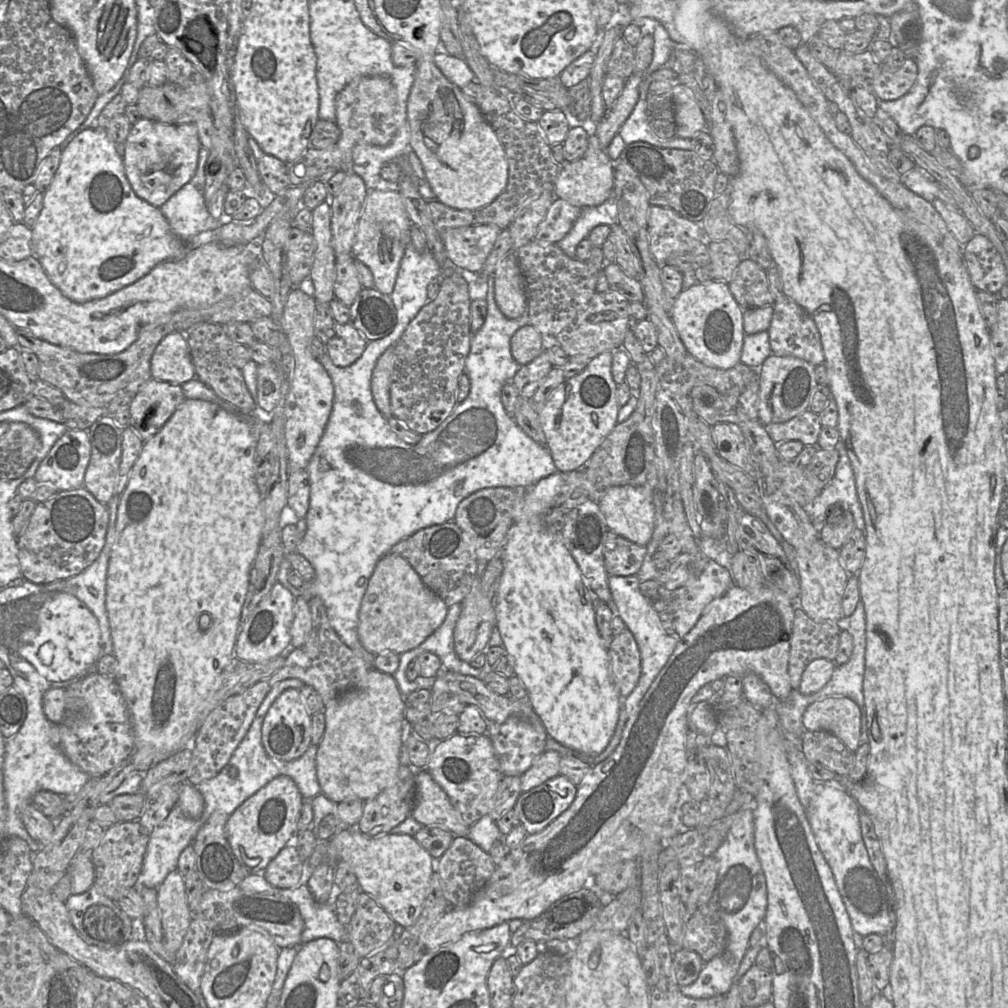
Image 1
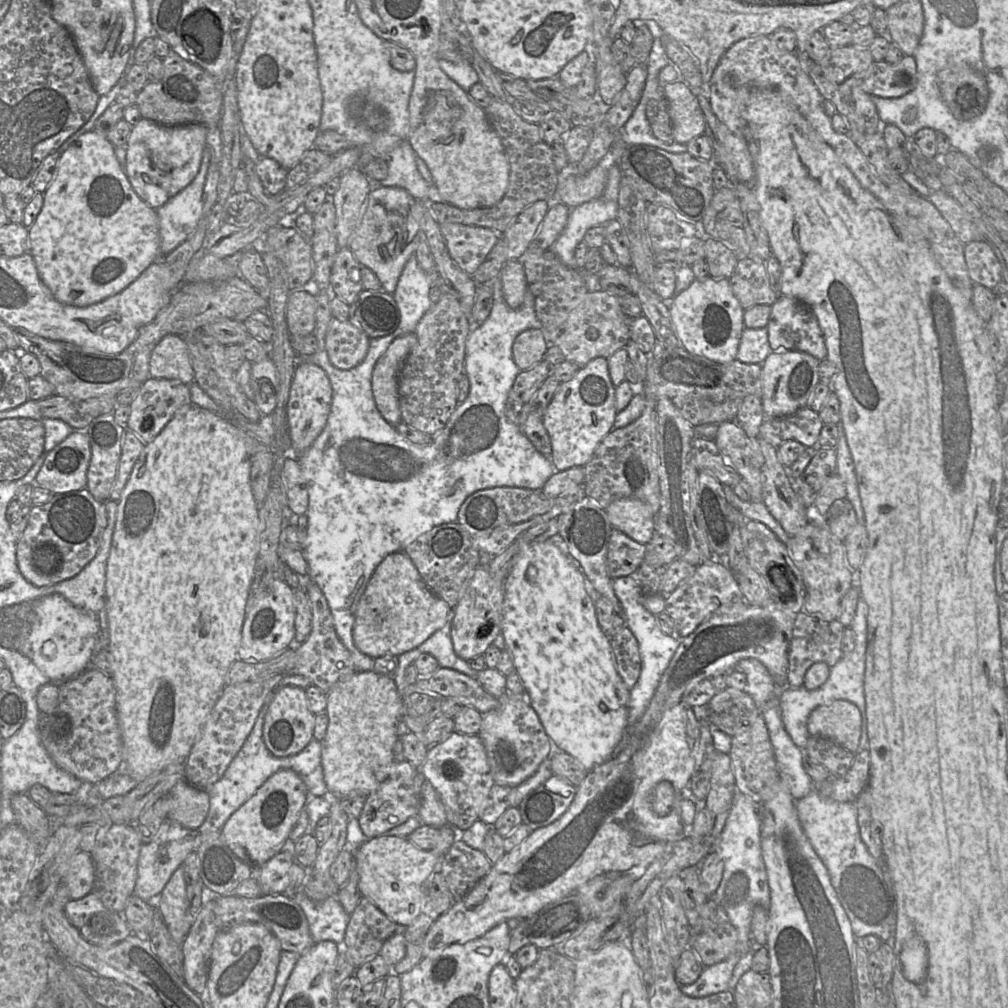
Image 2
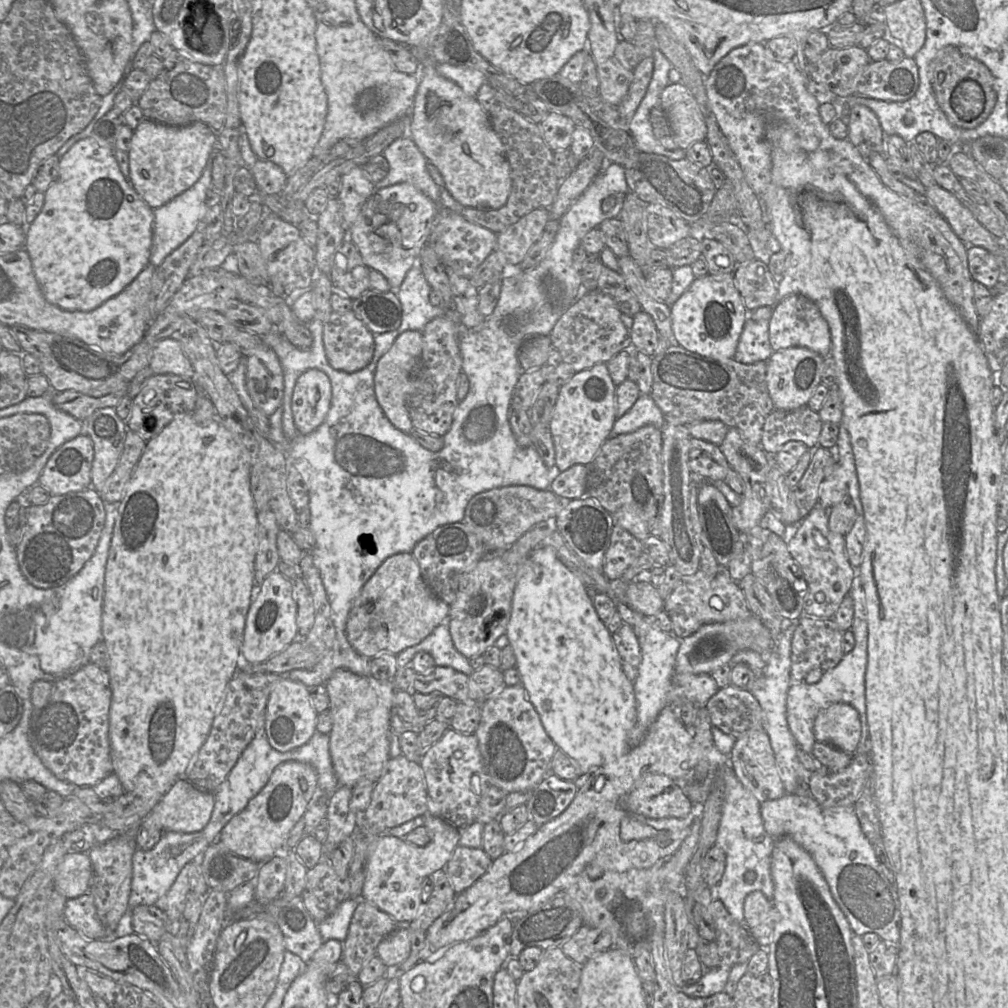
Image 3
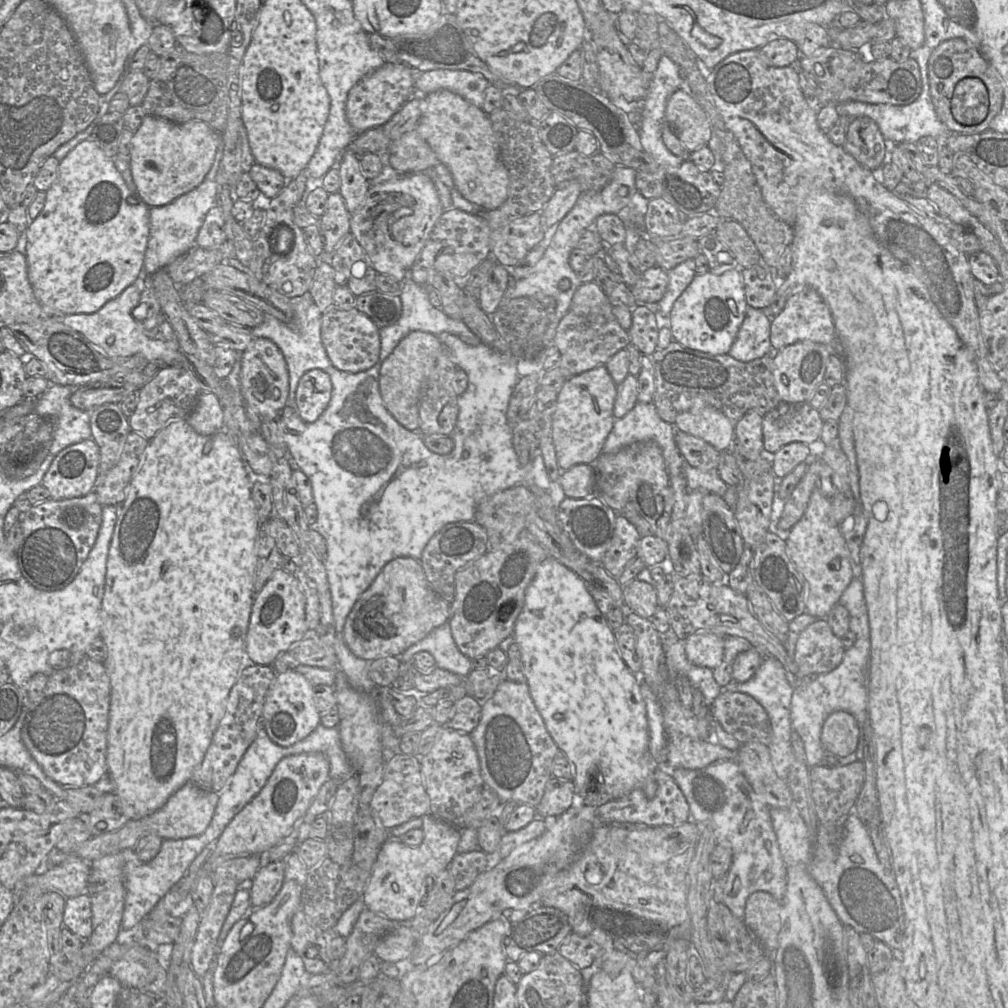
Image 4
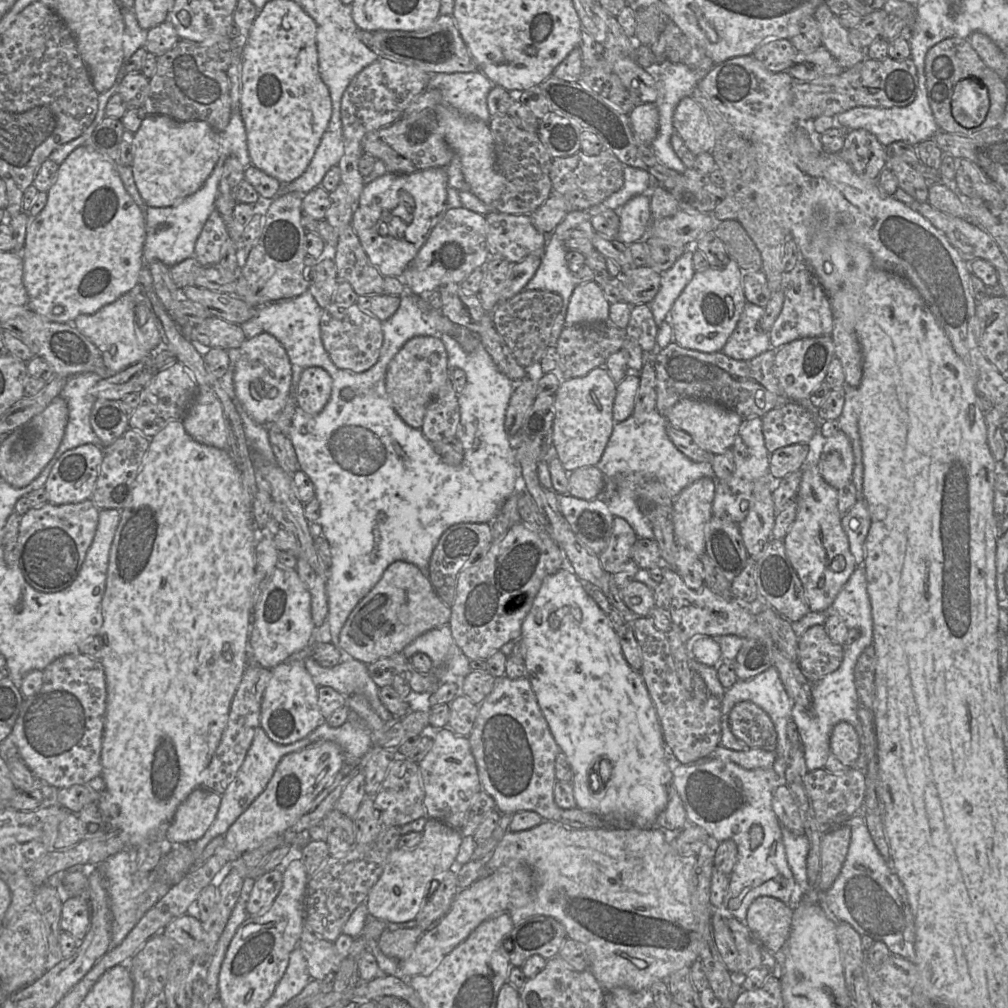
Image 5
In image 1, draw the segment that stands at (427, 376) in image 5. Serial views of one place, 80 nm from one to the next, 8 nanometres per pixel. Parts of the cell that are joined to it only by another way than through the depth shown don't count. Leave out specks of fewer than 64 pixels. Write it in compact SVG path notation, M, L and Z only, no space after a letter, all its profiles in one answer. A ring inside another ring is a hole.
M390 346L377 360L371 378L371 392L374 403L385 418L392 416L389 389L393 367L394 346Z

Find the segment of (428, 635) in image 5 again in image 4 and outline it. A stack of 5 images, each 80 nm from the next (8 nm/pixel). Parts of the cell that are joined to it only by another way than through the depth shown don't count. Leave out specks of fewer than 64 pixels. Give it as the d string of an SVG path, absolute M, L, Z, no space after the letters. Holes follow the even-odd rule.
M449 622L439 626L434 629L429 635L427 635L423 640L414 644L408 648L404 653L402 653L398 658L401 664L413 663L414 656L421 651L429 652L435 659L436 667L445 669L454 674L457 674L463 678L473 670L471 659L460 652L456 646L454 639L452 637L451 628Z

